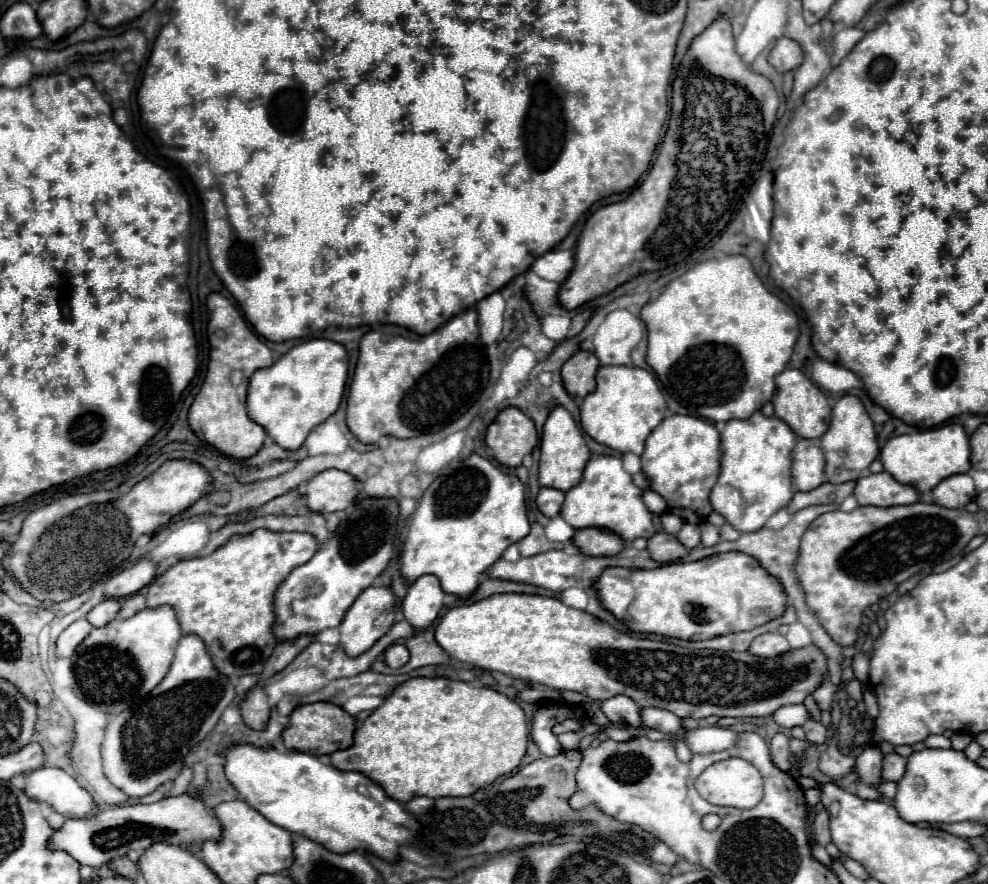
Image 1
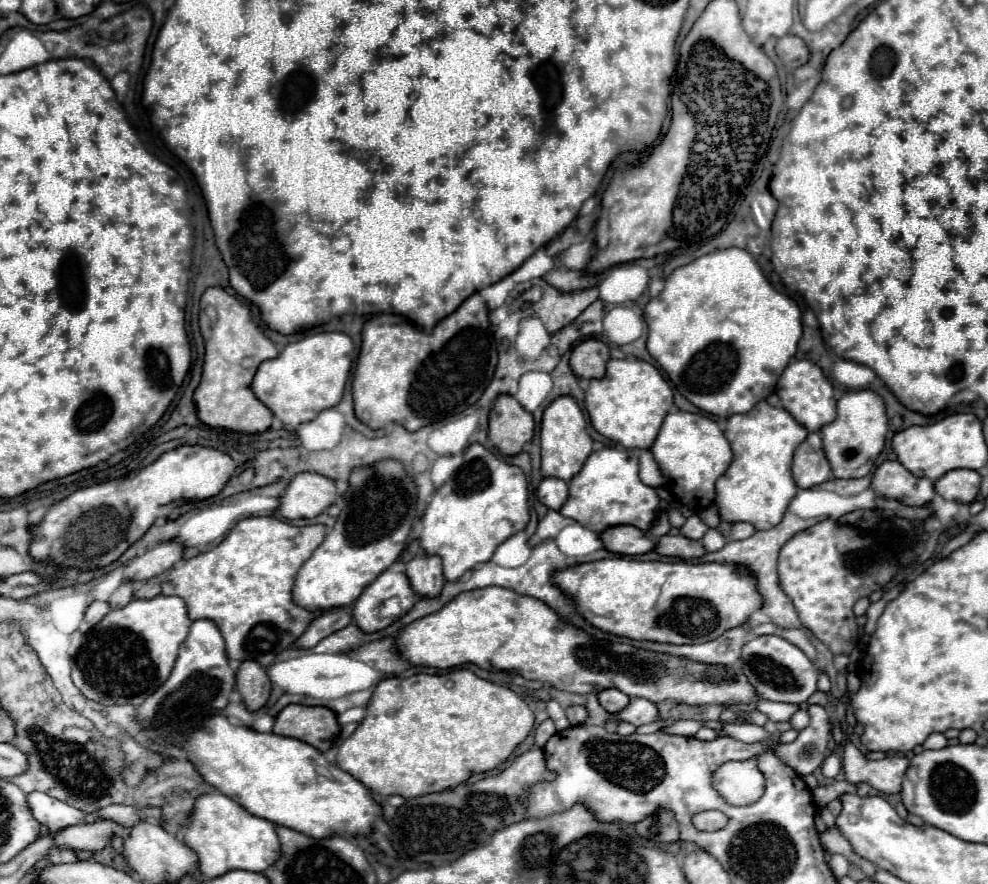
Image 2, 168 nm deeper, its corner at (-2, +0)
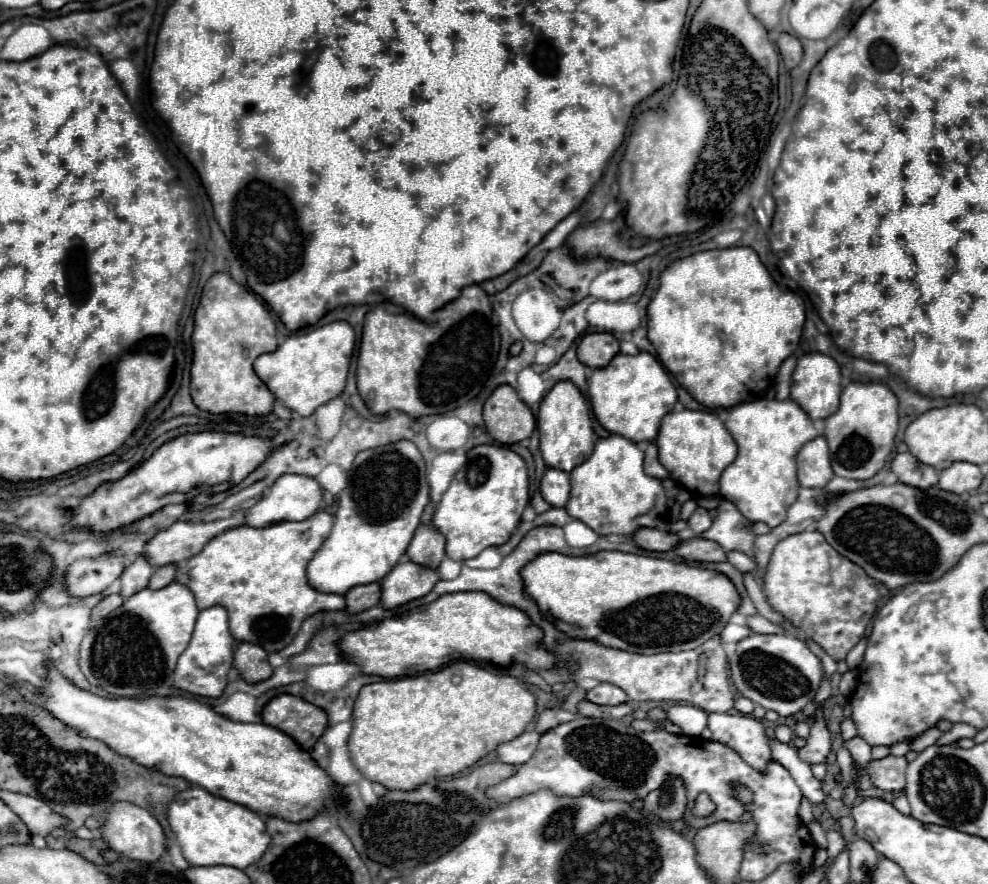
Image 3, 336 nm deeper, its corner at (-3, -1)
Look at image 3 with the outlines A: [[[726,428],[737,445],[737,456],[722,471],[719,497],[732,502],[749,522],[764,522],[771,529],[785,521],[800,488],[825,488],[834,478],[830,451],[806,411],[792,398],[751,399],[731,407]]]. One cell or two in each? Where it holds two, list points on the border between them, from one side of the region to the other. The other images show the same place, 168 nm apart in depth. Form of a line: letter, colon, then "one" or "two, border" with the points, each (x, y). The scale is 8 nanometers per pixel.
A: two, border (820, 432), (797, 451), (795, 457), (796, 478), (800, 487)

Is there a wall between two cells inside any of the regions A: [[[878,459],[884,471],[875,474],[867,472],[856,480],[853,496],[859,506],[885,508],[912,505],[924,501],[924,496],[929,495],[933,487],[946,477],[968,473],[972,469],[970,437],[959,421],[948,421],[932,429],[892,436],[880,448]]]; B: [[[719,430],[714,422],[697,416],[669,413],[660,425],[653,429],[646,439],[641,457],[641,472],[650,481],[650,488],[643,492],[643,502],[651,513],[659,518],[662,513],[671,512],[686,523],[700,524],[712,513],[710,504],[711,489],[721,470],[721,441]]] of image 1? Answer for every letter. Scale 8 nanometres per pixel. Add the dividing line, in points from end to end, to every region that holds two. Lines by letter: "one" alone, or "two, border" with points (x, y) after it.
A: two, border (884, 470), (900, 482), (910, 484), (924, 495)
B: two, border (650, 488), (666, 502), (667, 510)

